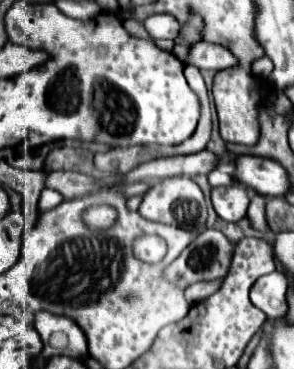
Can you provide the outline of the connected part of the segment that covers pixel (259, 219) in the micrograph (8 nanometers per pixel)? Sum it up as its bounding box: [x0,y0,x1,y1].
[248,193,272,239]

